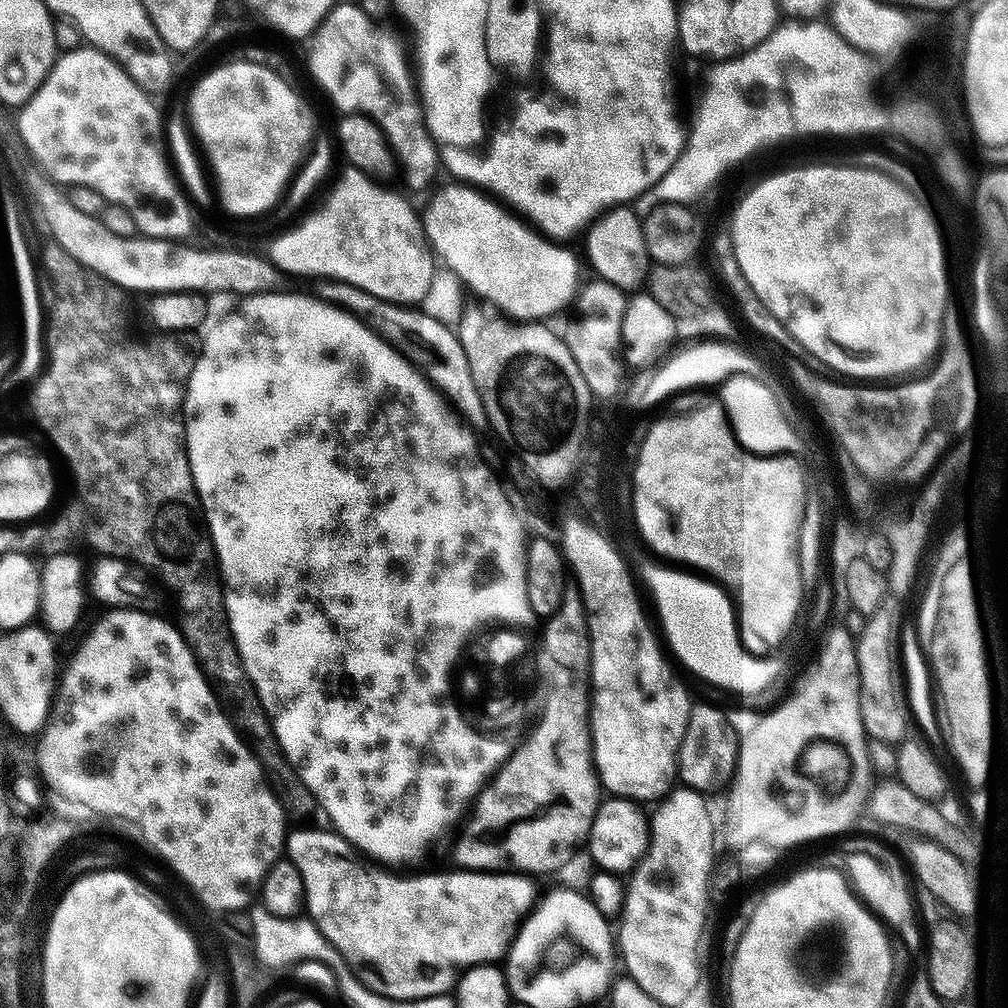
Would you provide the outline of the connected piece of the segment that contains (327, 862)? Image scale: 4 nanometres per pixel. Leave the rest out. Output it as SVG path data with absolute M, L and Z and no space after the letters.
M300 828L297 832L289 831L286 836L286 856L302 874L304 883L304 902L306 916L316 923L318 930L331 944L342 953L345 960L353 966L361 964L364 968L373 968L380 975L384 983L383 995L392 1000L423 1000L431 1001L431 996L440 996L443 992L451 993L461 972L466 968L473 968L475 964L490 964L500 962L507 957L508 947L516 936L524 917L530 912L537 899L538 891L531 884L529 877L514 872L473 872L471 870L451 870L452 872L428 872L425 876L399 876L398 871L389 870L384 866L368 868L369 861L362 858L361 853L353 848L351 842L346 841L335 830L324 828Z

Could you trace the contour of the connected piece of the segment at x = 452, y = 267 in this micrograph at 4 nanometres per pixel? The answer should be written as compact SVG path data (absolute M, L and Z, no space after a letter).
M467 182L451 183L438 189L433 194L428 209L422 212L424 237L428 240L428 247L432 249L435 259L447 271L453 272L471 295L473 292L474 295L481 296L485 305L493 304L488 306L513 322L544 322L549 319L547 316L562 311L567 305L569 307L577 297L580 286L575 254L564 248L566 246L563 243L541 234L531 223L521 219L511 207L505 206L487 191Z

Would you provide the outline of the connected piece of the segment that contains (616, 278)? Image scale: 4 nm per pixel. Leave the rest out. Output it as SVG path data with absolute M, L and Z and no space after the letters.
M612 206L596 216L586 228L588 234L588 260L597 277L622 290L636 288L645 283L650 269L650 257L644 241L641 217L635 216L628 206Z

